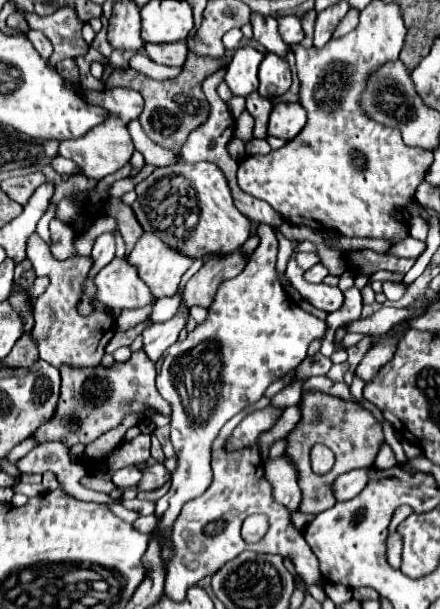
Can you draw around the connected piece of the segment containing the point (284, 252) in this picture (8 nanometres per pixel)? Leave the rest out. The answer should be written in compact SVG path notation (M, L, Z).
M275 230L277 238L279 238L279 256L277 256L277 274L279 276L285 276L285 268L287 268L287 262L289 262L289 256L293 256L293 242L283 238L279 234L279 230Z

